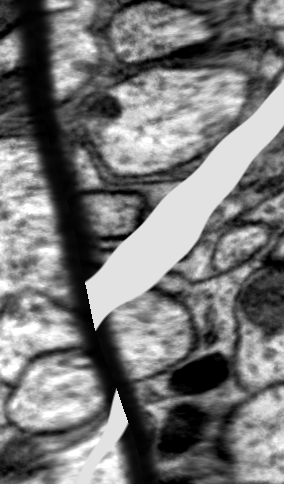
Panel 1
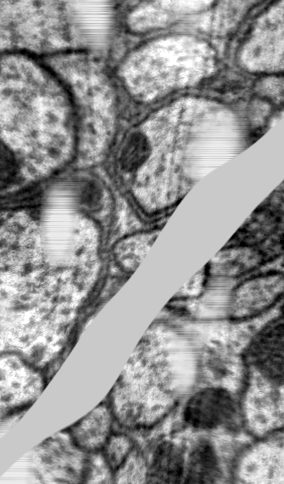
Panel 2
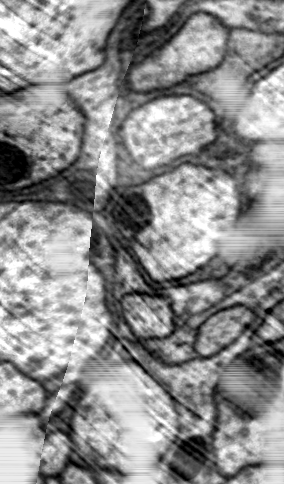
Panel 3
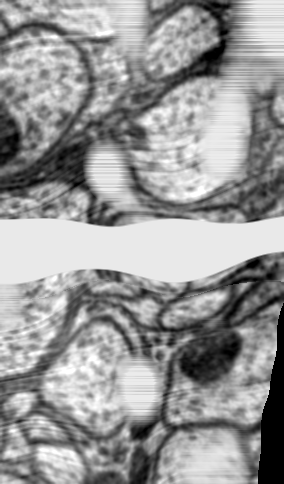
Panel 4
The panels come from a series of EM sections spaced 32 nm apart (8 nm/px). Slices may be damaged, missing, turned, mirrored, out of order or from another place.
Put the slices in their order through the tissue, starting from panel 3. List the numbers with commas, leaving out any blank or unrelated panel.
3, 2, 1, 4

